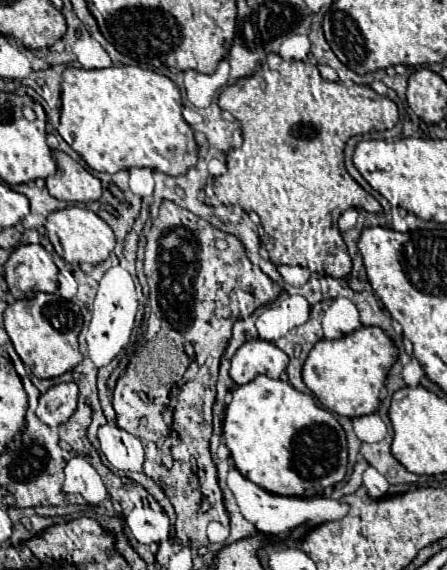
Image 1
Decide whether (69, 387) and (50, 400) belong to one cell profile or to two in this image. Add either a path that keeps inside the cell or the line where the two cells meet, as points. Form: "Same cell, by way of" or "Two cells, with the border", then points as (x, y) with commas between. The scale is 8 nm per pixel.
Same cell, by way of (58, 394)

